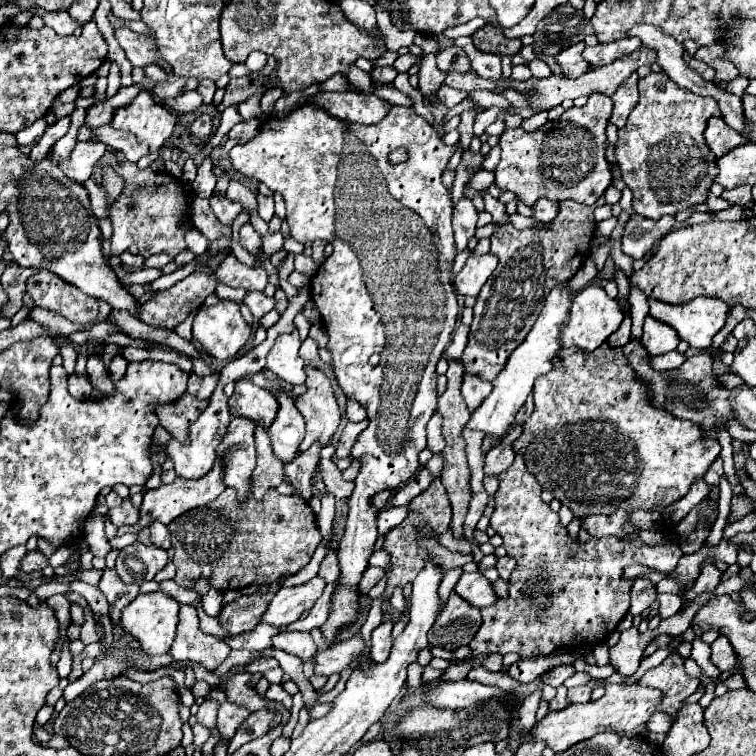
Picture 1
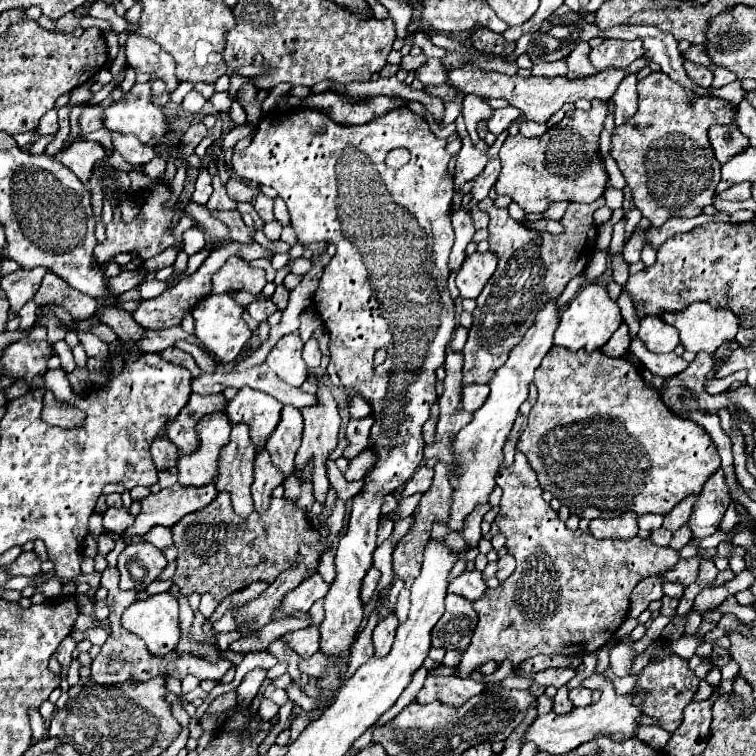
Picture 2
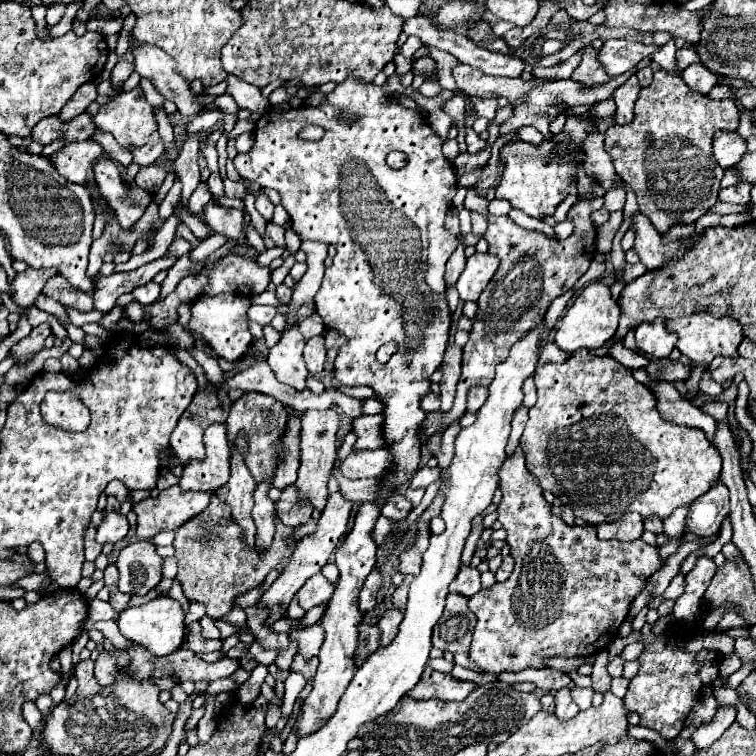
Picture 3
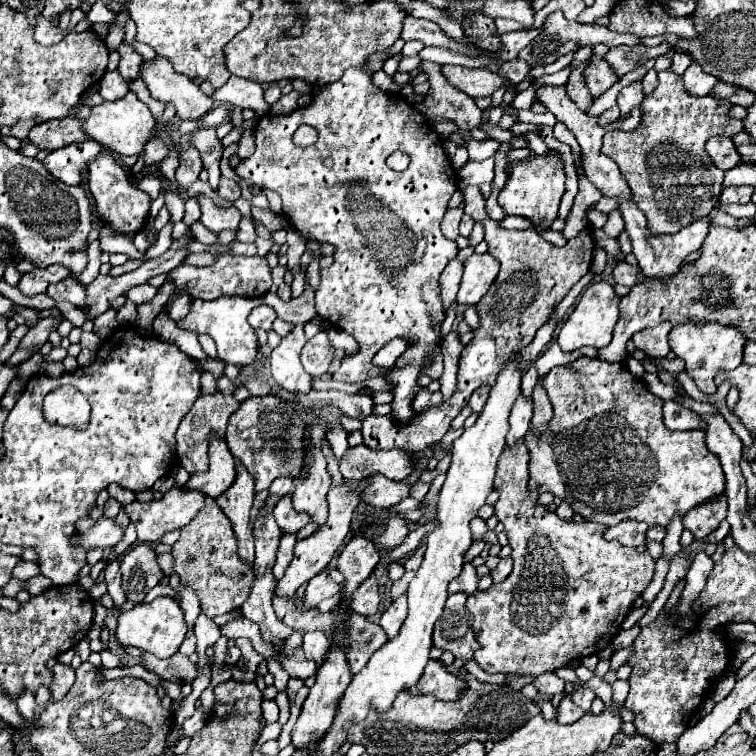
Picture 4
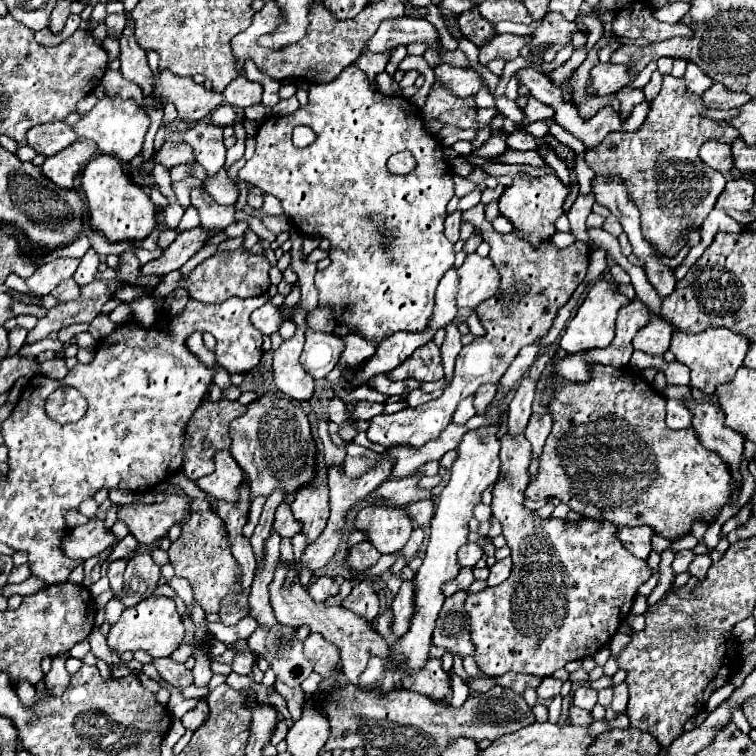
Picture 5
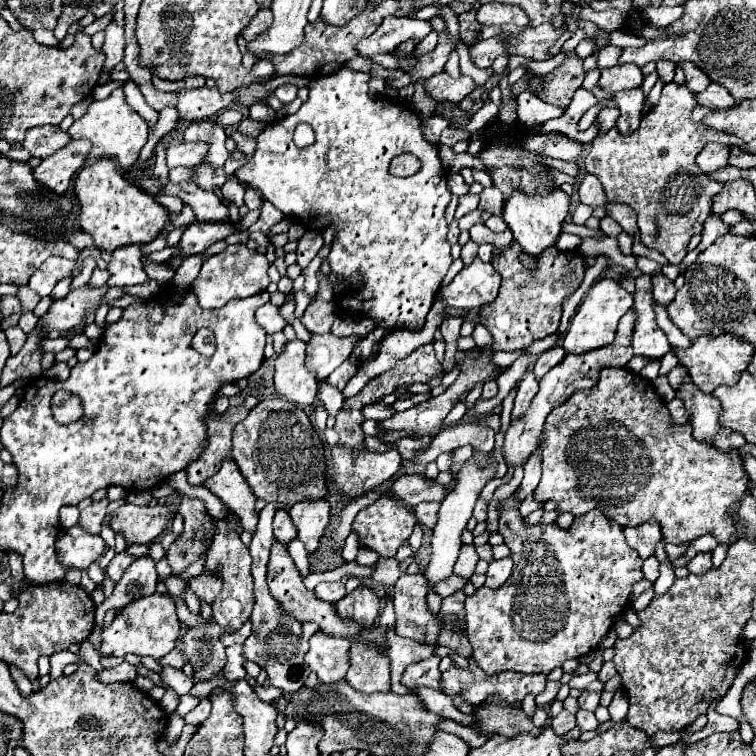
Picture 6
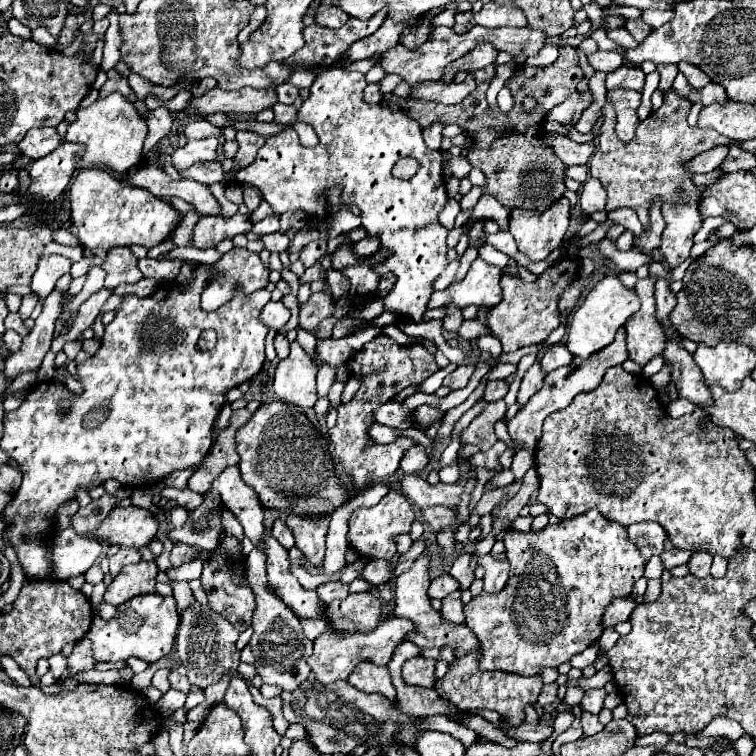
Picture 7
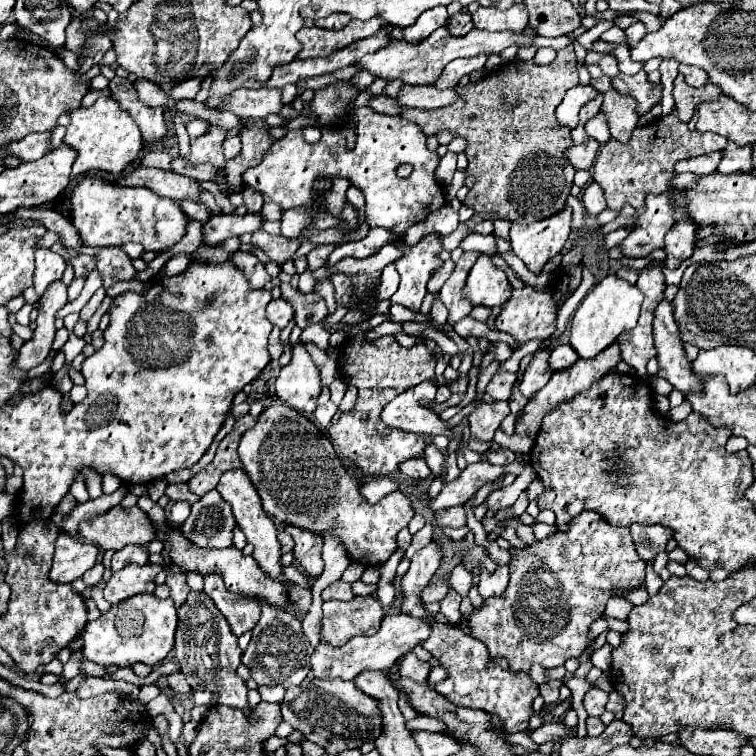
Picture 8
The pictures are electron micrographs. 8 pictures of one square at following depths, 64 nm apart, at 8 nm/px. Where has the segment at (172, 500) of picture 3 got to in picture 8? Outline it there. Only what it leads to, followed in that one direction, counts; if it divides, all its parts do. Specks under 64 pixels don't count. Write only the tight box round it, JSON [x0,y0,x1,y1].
[78,506,154,550]

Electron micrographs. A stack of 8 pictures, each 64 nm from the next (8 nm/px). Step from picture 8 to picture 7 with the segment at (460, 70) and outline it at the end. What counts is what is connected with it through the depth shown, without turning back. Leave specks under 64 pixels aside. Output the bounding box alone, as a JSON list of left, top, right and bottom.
[442,44,498,82]

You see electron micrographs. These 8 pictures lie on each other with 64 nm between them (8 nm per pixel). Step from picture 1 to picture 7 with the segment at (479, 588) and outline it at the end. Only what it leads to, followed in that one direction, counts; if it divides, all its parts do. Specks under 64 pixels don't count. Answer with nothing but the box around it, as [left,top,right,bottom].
[428,574,460,600]

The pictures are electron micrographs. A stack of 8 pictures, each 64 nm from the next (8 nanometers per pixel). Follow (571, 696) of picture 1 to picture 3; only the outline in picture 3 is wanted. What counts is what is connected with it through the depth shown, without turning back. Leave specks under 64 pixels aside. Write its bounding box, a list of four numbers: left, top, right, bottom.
[572,688,594,710]

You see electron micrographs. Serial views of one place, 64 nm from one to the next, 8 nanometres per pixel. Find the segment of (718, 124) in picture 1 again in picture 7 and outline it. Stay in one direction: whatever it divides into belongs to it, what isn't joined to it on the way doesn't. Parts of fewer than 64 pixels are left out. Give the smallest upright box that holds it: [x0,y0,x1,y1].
[686,146,728,174]

